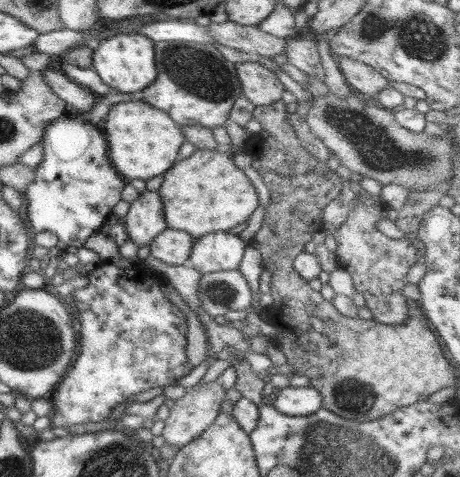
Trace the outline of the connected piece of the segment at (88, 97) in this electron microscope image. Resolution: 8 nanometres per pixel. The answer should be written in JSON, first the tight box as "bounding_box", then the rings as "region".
{"bounding_box":[42,68,95,118],"region":[[[48,68],[42,71],[42,77],[61,100],[78,110],[80,116],[85,118],[88,115],[88,110],[95,104],[94,93],[74,83],[69,77]]]}

